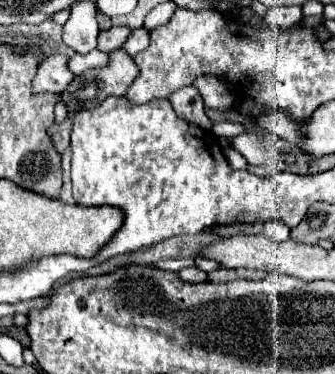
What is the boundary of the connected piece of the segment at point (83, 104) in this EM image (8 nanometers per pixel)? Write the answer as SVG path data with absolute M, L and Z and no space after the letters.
M113 50L111 66L107 66L107 70L87 70L79 74L59 98L69 114L93 110L107 96L123 96L137 74L139 70L133 64L133 58L125 50Z

